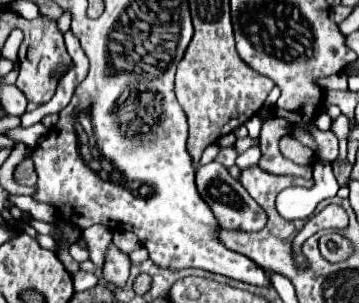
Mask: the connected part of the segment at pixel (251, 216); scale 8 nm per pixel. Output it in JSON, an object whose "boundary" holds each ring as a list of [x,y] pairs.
{"boundary":[[[212,161],[200,169],[196,169],[196,187],[206,205],[214,211],[214,217],[218,219],[220,227],[226,229],[244,229],[244,231],[260,231],[266,225],[266,213],[262,207],[248,195],[246,189],[242,189],[240,181],[230,177],[224,165]]]}

